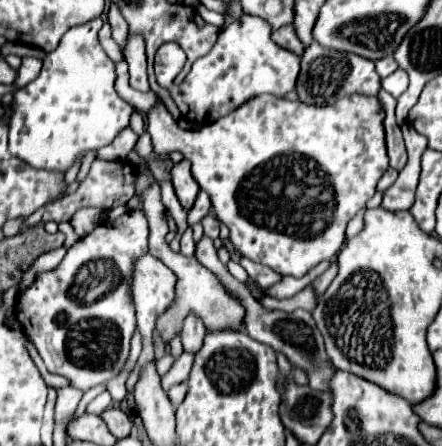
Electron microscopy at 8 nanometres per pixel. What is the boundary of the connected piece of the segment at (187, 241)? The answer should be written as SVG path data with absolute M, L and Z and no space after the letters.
M188 228L184 234L182 234L182 254L184 256L194 256L194 250L196 250L196 244L192 240L192 228Z

